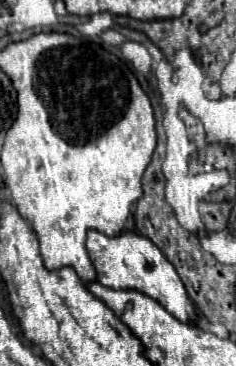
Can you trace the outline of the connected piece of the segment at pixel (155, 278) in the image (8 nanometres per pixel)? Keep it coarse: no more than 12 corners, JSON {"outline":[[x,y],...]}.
{"outline":[[89,230],[97,282],[137,290],[179,322],[195,304],[173,264],[135,230]]}

